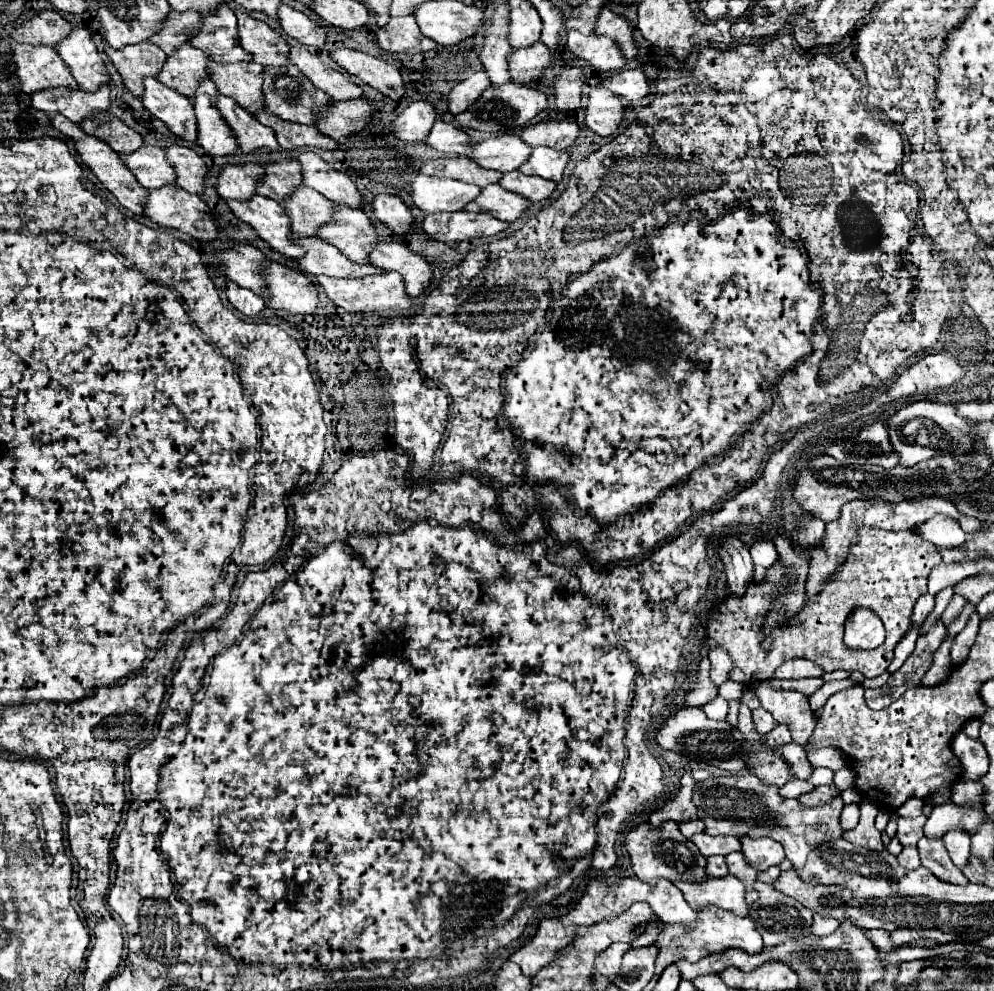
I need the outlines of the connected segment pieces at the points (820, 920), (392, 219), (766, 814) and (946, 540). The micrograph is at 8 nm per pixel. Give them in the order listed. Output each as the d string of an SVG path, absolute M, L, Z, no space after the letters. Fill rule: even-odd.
M814 915L814 923L812 923L812 933L814 935L830 935L836 927L840 925L840 921L832 919L832 917L822 917L822 915Z
M374 195L372 199L372 211L376 219L386 223L396 235L404 235L410 231L410 223L414 221L410 209L400 201L396 195Z
M752 773L722 775L698 783L694 789L694 805L698 807L698 815L706 825L706 833L738 837L766 835L784 847L786 859L790 859L792 865L798 869L804 869L810 849L832 839L840 839L844 833L840 825L844 803L840 797L822 807L808 807L802 805L798 799L784 799L776 785L762 783Z
M934 517L934 521L926 521L926 525L920 525L918 533L926 541L944 549L962 547L966 541L966 533L960 529L960 525L948 517Z

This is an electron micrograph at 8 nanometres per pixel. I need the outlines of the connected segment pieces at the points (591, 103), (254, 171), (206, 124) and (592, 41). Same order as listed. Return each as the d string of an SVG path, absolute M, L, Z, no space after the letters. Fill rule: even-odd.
M592 87L586 99L586 125L598 135L612 135L624 115L620 99L602 87Z
M232 163L218 171L216 191L220 197L246 199L256 193L254 183L262 175L262 165L258 163Z
M200 79L190 99L198 123L196 143L210 155L232 155L238 151L238 143L222 115L214 109L214 93L216 85L210 79Z
M568 31L566 47L576 57L588 61L596 71L616 71L626 65L618 45L610 41L610 37L596 37L596 35L582 35L578 31Z

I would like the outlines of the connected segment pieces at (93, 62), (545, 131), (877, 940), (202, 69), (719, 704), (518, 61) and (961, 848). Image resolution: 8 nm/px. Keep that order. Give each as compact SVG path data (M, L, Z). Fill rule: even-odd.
M72 27L70 35L66 35L58 45L54 45L54 49L68 65L72 77L82 89L94 91L100 83L108 81L104 61L98 55L90 31L82 27Z
M550 119L536 125L528 125L520 131L520 139L526 141L530 147L552 147L552 149L566 149L578 137L578 125L574 121L564 119Z
M883 929L866 930L866 936L882 952L896 951L898 947L902 947L902 945L894 945L890 940L889 932Z
M182 43L172 55L168 55L156 79L190 97L194 91L194 81L198 81L198 77L206 77L206 61L206 53L192 47L190 43Z
M716 697L714 701L706 703L702 709L704 709L704 713L706 713L710 719L722 721L722 719L726 719L726 713L728 713L728 701L722 699L722 697Z
M536 41L528 47L512 49L508 55L508 71L512 83L528 85L534 79L542 77L542 71L550 65L550 51L544 43Z
M958 827L958 829L952 829L944 835L944 843L950 853L950 859L958 867L962 867L971 855L971 836L964 829Z

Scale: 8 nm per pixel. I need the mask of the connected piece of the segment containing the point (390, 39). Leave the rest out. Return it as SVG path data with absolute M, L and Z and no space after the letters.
M412 15L406 17L392 17L388 25L378 27L374 31L374 39L384 51L404 51L404 53L418 53L430 51L436 47L436 41L424 37L416 25Z

